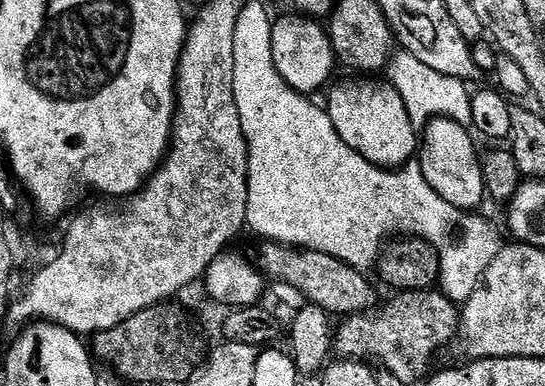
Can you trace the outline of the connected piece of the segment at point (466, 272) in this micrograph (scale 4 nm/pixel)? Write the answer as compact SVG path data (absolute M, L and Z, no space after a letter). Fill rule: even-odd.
M271 38L260 39L256 47L249 49L248 67L249 71L238 69L234 73L234 101L248 142L247 226L250 231L252 227L254 234L261 235L261 240L326 253L361 269L371 268L393 237L424 239L440 254L443 294L457 305L467 303L474 289L478 289L486 269L490 269L490 261L494 261L506 245L499 233L480 213L462 213L442 201L442 197L430 189L430 181L426 181L419 162L413 161L399 169L385 169L375 167L366 157L350 149L350 145L338 137L338 129L334 129L330 121L327 94L323 90L314 91L309 98L294 90L278 73Z

